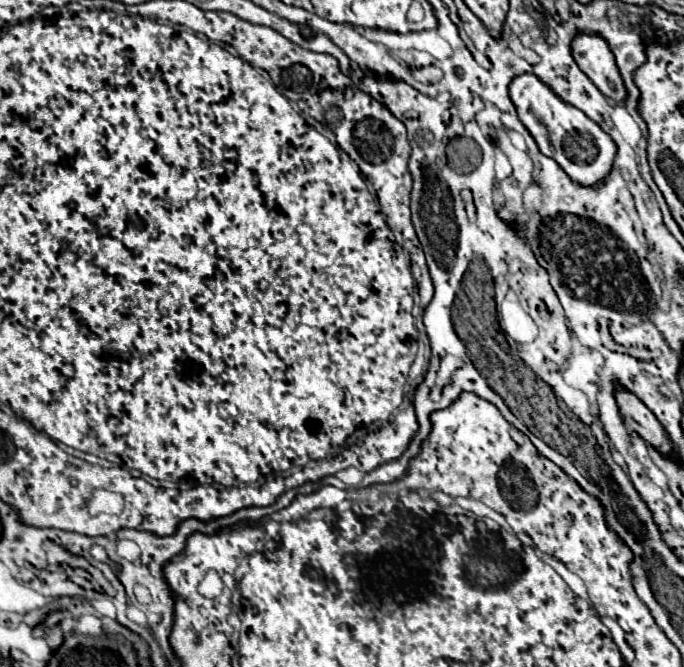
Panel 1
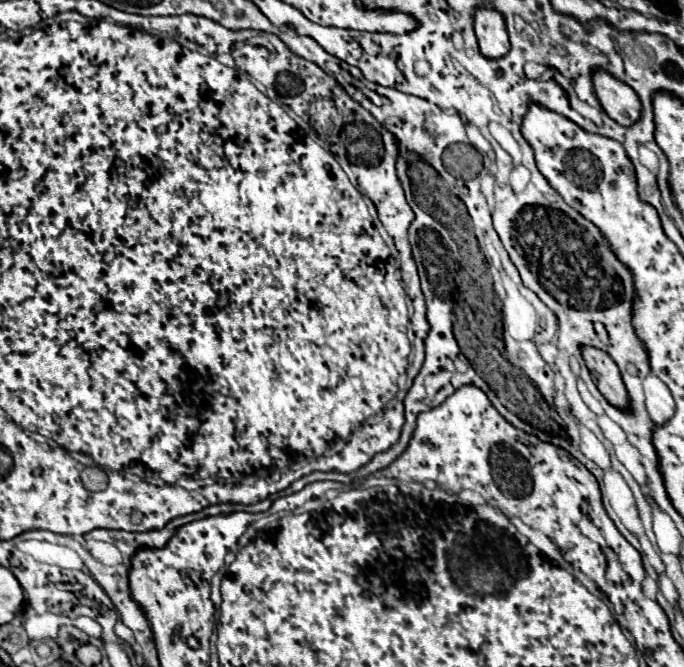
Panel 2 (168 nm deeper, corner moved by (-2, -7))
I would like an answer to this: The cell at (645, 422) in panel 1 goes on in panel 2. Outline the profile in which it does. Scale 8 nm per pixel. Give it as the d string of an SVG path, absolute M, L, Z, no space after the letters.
M582 348L582 352L586 366L592 374L592 380L598 386L598 390L604 394L604 398L612 406L620 410L628 410L628 390L620 378L620 370L616 362L598 348Z

